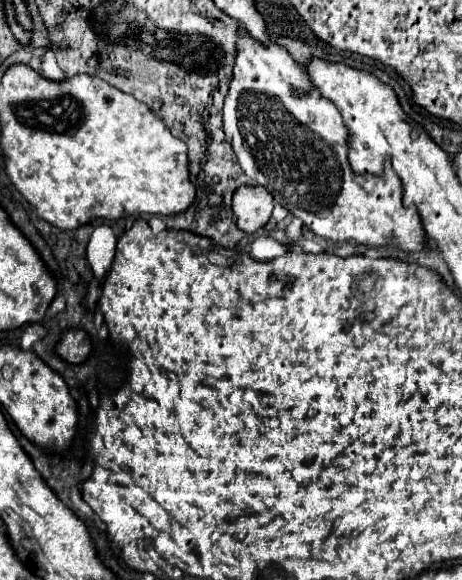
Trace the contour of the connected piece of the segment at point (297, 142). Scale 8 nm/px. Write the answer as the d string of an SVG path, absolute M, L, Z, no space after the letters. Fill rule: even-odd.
M244 29L240 31L240 37L238 37L238 57L236 57L236 65L234 65L234 79L230 83L230 91L228 91L228 97L226 97L226 103L224 103L224 133L226 133L226 137L232 143L232 149L236 153L236 157L238 157L238 163L242 165L242 171L252 179L252 183L268 189L270 195L276 199L276 203L280 203L294 217L298 217L314 235L326 237L326 239L330 239L334 243L348 243L348 241L352 241L352 243L370 245L370 247L382 247L382 245L392 243L392 245L396 245L396 247L400 247L404 251L422 251L426 247L428 239L424 235L418 211L414 207L406 207L402 203L402 183L400 183L400 177L396 177L396 173L390 167L386 167L382 173L354 173L350 163L348 163L350 135L348 135L348 129L342 123L342 115L336 109L336 105L332 105L326 97L322 97L318 93L318 89L310 83L308 73L288 55L288 51L284 51L284 47L278 47L276 43L270 43L270 45L264 47L262 43L256 43Z

